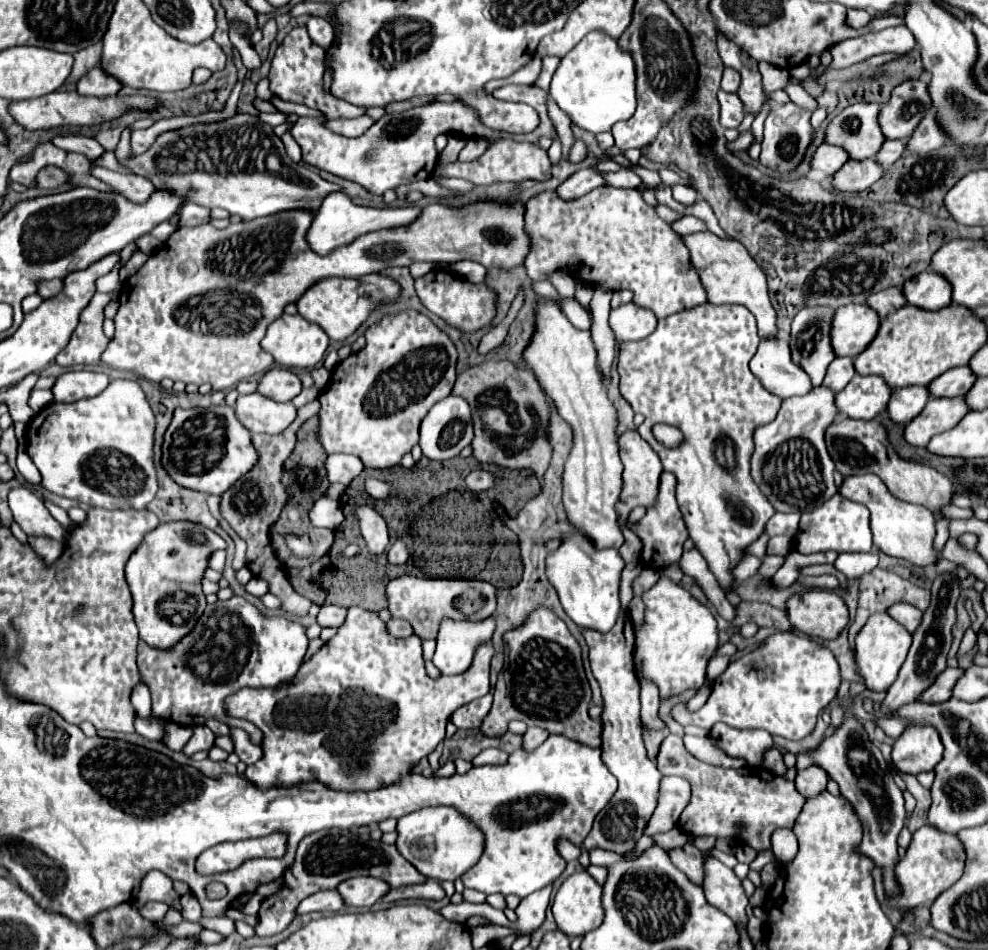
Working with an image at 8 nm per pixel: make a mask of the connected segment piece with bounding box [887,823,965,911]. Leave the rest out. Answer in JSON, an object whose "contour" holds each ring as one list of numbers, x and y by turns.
{"contour":[[927,823,913,833,913,841,907,849,907,855,899,861,899,867,895,869,899,875,899,883,903,883,903,895,899,895,899,899,887,899,887,905,897,911,899,907,927,907,963,875,965,847,957,835,943,833]]}

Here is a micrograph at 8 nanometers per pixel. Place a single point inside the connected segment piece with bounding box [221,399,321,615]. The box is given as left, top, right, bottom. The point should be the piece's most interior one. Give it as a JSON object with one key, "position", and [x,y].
{"position":[254,503]}

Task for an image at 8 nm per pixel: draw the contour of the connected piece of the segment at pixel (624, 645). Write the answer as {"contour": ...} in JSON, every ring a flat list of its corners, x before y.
{"contour":[[637,561,627,563,621,575,619,595,623,599,623,615,619,615,619,623,607,633,597,635,597,631,583,631,583,637,589,645,589,661,595,679,601,685,605,709,601,715,603,721,603,761,609,771,619,779,619,789,613,795,613,801,599,813,595,819,595,827,583,841,583,847,589,849,607,849,619,855,625,855,635,849,637,839,643,837,643,831,657,807,659,799,659,783,663,775,659,773,657,765,647,757,643,739,641,739,641,719,639,719,639,679,635,675,633,665,633,651,635,651,635,631,631,627,627,605,633,597,633,581,639,577,641,567]]}

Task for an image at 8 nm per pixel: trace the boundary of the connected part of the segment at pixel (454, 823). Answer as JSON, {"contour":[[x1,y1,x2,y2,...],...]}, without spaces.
{"contour":[[427,807,397,821,397,849,399,853,427,879,455,881,471,869,483,853,483,835,469,821,451,807]]}

